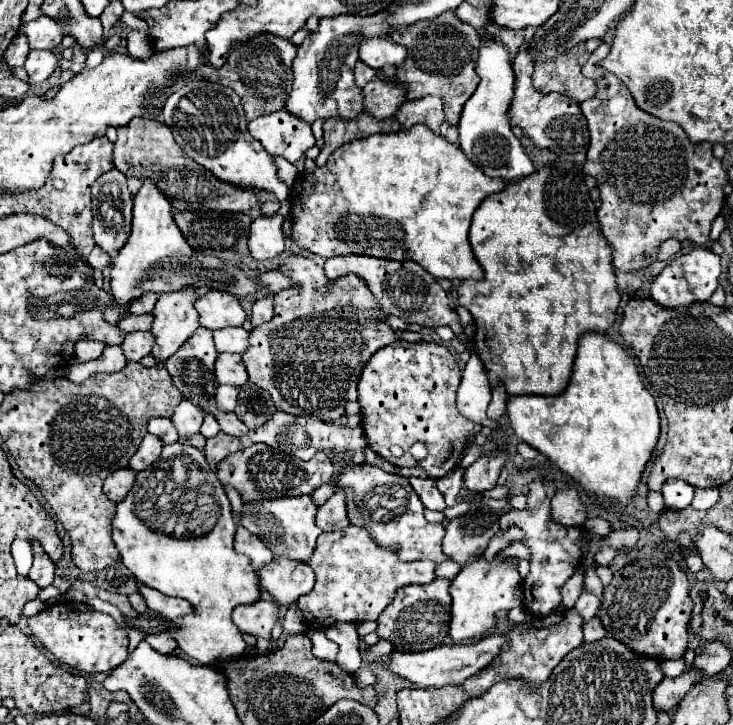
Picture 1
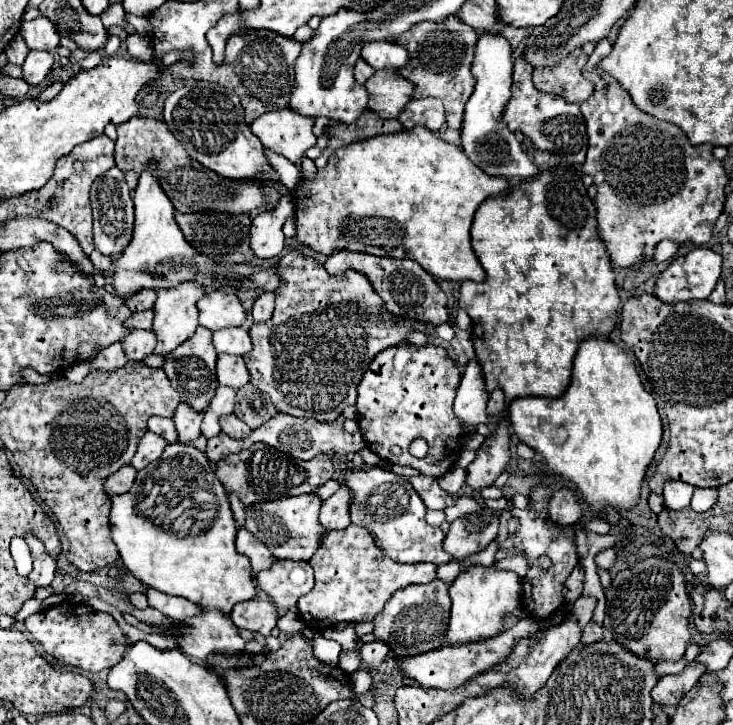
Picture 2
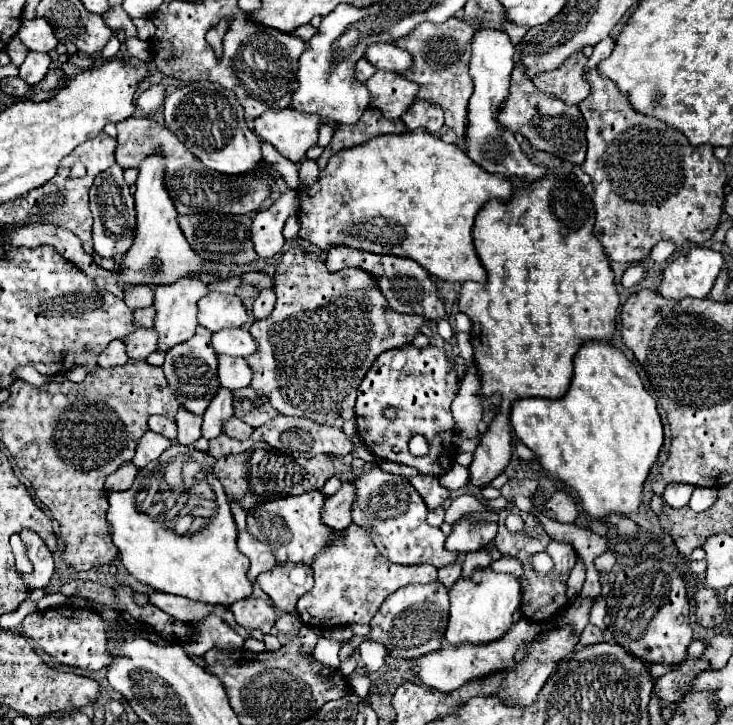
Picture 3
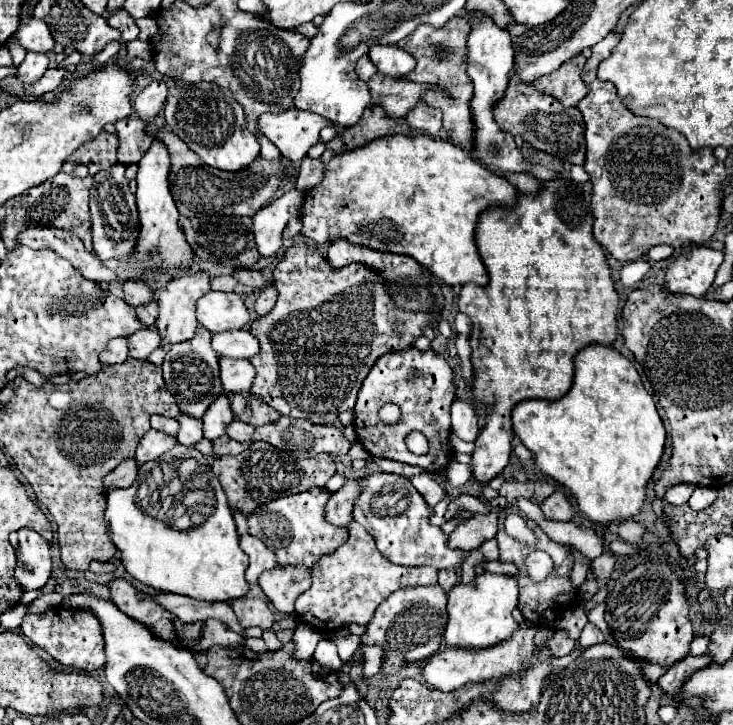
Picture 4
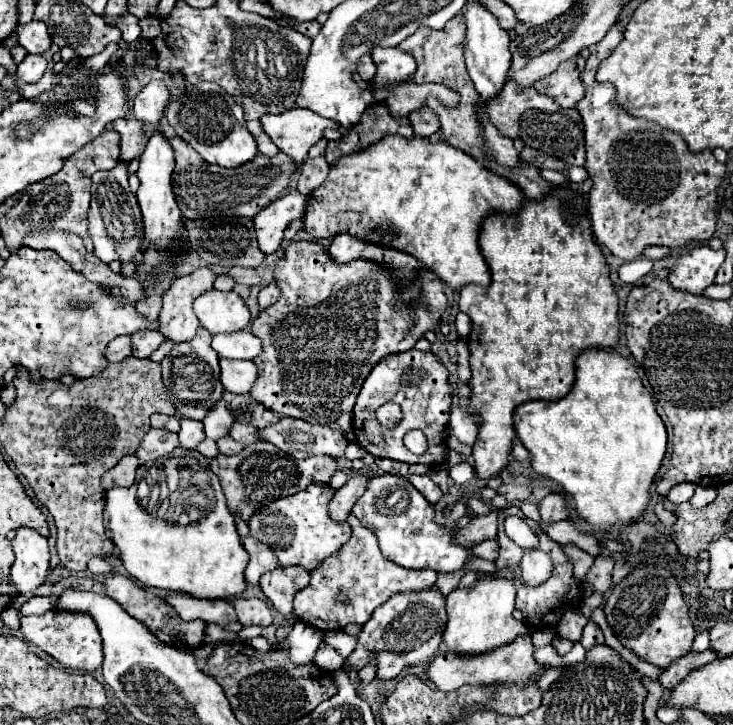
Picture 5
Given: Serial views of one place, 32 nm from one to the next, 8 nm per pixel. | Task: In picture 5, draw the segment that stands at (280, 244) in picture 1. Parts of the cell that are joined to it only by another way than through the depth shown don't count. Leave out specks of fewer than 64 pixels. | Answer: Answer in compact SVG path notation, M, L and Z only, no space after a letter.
M292 190L286 196L274 200L254 218L258 244L264 254L272 254L278 250L284 238L284 230L292 220L300 220L304 216L306 206L308 206L308 196Z

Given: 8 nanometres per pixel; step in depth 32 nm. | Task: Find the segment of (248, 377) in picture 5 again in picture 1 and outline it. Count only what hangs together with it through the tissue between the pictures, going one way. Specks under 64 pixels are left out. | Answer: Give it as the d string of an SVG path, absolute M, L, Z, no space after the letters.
M218 354L214 374L216 374L218 384L244 386L248 382L248 372L238 354Z

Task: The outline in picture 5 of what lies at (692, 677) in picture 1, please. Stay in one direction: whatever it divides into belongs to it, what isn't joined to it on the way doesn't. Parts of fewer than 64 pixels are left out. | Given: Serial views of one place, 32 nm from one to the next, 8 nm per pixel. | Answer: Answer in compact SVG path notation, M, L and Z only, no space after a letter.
M712 648L704 650L704 652L688 652L686 656L680 656L676 658L658 678L658 682L664 686L664 688L674 688L688 672L696 670L696 668L702 668L706 664L710 664L712 660L716 660L716 652L712 652Z

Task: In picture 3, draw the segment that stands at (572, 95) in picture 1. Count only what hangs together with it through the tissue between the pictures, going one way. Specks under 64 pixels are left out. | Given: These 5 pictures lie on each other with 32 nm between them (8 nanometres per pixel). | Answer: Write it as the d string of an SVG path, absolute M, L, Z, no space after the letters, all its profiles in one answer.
M576 52L558 70L538 74L534 78L534 86L540 92L564 100L566 104L580 104L590 94L590 84L582 78L584 64L586 56L582 52Z

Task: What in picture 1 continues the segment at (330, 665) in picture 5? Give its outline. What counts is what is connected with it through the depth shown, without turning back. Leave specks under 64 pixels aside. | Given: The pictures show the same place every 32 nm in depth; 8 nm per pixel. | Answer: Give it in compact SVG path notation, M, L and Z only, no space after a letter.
M308 630L308 638L312 640L312 652L320 660L332 660L336 662L338 656L338 644L328 640L324 630Z

